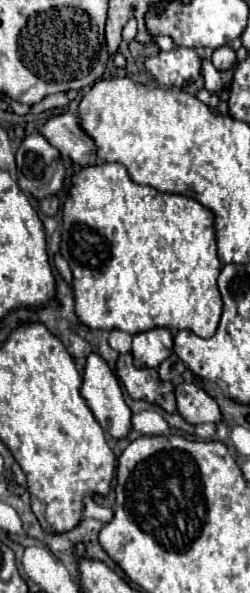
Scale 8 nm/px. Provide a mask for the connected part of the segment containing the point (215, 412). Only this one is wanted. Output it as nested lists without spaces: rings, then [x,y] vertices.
[[[182,382],[176,384],[176,400],[178,400],[178,414],[190,424],[218,424],[222,420],[222,412],[218,404],[198,386]]]

